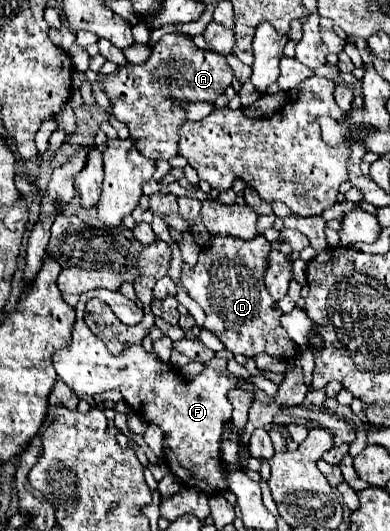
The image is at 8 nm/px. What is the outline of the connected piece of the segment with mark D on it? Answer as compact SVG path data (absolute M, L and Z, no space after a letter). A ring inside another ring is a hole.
M260 234L254 240L228 236L212 236L212 242L200 250L196 266L184 266L178 284L204 310L204 328L216 334L228 350L242 356L266 352L288 360L294 358L298 346L280 324L282 310L264 286L264 270L268 268L270 242Z

